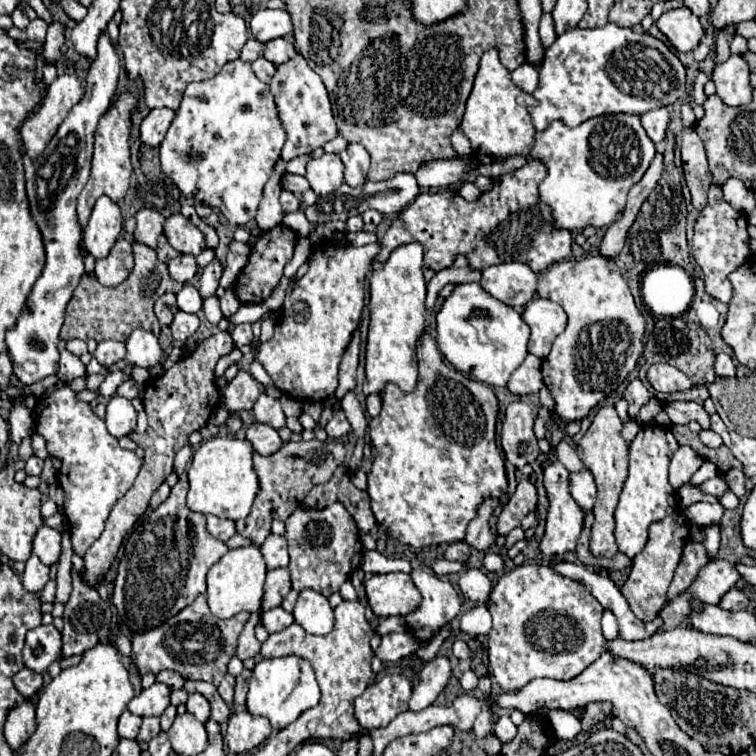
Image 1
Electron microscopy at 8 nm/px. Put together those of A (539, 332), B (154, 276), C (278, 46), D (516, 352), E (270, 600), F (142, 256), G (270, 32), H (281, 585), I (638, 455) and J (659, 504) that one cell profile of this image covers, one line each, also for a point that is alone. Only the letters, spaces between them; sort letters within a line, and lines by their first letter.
A
B F
C
D
E H
G
I J

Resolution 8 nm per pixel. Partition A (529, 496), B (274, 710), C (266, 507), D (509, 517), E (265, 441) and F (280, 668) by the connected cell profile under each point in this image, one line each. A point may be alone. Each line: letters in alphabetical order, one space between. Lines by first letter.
A D
B F
C
E

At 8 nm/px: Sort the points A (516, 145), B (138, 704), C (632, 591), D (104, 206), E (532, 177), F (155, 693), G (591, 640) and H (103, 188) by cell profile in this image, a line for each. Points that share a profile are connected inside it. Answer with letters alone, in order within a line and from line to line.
A
B F
C
D
E
G
H

